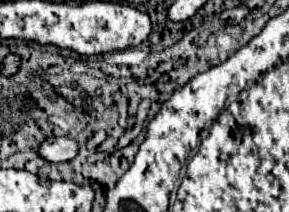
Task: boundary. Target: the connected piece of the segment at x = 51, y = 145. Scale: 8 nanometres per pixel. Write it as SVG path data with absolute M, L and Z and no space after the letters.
M69 136L47 138L39 146L39 154L49 162L69 162L79 154L79 144Z

